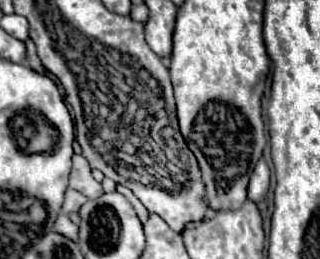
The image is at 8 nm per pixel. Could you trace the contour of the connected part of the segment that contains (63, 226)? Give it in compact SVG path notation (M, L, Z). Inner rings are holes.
M60 214L60 216L56 218L54 230L60 232L60 234L64 234L64 236L68 236L68 238L72 238L72 240L78 238L78 226L70 220L68 214Z

